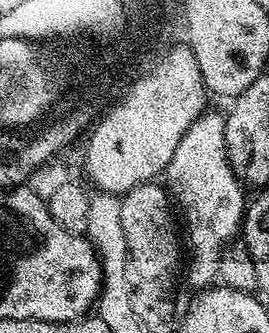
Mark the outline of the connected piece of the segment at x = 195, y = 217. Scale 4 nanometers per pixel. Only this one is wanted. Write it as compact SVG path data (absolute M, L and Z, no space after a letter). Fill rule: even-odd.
M214 108L208 109L202 116L193 123L189 128L189 132L185 132L185 136L181 136L181 144L177 144L177 152L173 152L173 160L169 160L165 171L165 185L168 194L171 195L174 205L177 207L178 213L181 215L183 213L183 218L187 221L187 234L185 230L185 242L191 245L191 267L187 270L187 282L194 288L207 288L212 285L219 278L219 260L223 254L223 251L227 246L230 246L233 239L240 233L241 227L243 225L243 216L245 213L245 198L243 202L243 193L245 193L245 187L239 178L233 172L233 168L229 164L227 159L227 153L225 152L225 117L222 113L218 114Z

